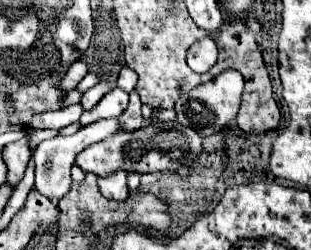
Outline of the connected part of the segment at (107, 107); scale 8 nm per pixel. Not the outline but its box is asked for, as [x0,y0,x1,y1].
[80,87,128,125]

